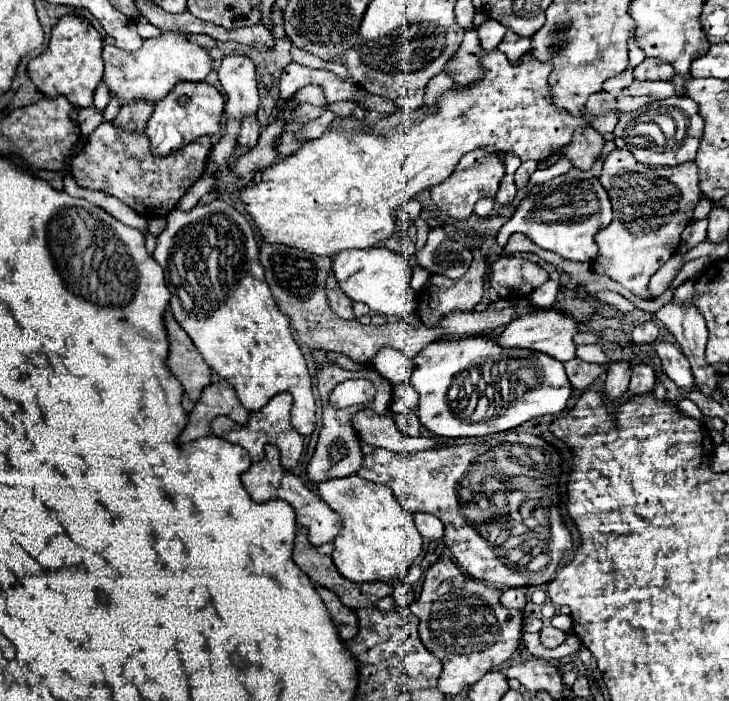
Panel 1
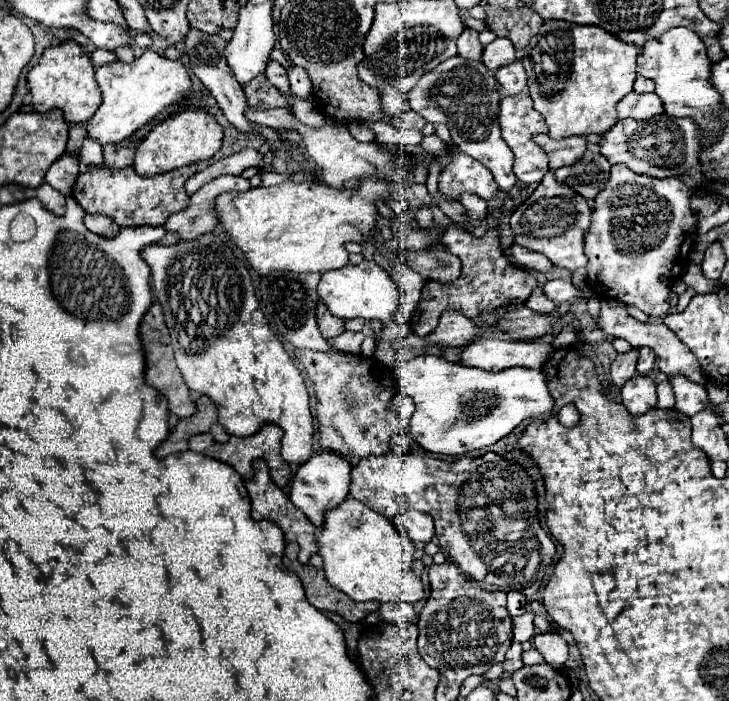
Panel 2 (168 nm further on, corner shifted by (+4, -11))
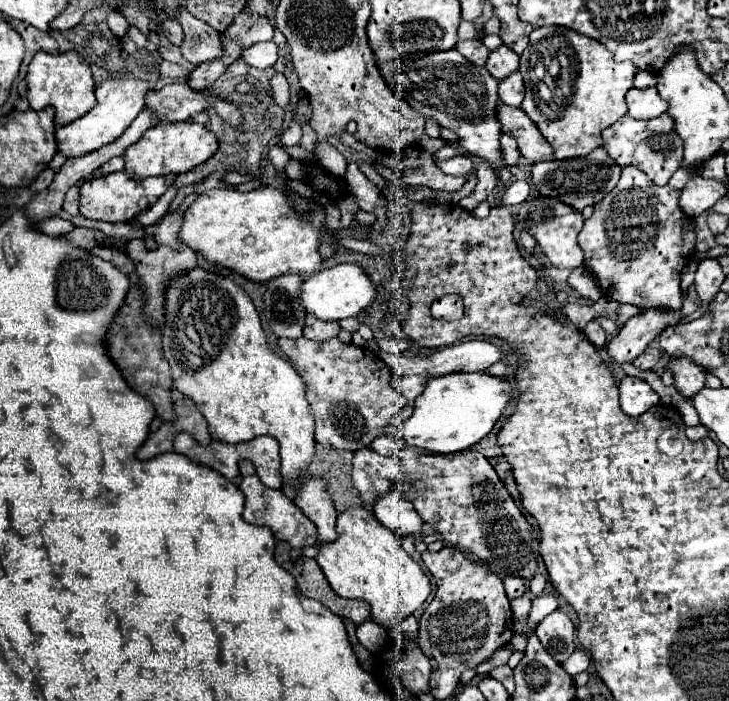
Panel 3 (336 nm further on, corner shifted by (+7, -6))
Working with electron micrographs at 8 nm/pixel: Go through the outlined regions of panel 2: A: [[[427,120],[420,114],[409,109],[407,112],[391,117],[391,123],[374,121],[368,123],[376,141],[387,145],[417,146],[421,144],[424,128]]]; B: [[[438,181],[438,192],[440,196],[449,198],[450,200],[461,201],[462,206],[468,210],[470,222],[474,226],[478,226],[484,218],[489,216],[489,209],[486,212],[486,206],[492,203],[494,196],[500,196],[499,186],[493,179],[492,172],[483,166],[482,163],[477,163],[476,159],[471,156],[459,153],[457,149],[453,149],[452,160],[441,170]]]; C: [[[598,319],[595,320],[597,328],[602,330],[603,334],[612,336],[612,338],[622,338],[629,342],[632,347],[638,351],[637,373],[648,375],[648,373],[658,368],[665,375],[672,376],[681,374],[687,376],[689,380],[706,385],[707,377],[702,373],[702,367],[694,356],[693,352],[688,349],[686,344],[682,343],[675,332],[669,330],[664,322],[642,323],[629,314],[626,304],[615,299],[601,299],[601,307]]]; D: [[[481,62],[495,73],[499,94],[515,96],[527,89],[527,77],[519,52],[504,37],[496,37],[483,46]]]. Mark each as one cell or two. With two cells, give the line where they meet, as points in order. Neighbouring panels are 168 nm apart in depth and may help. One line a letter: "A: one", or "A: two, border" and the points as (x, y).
A: two, border (390, 123), (399, 128), (420, 131)
B: two, border (459, 199), (466, 192), (475, 194), (489, 202)
C: two, border (636, 348), (642, 345), (648, 346), (655, 353), (656, 367)
D: two, border (518, 57), (505, 64), (493, 71)

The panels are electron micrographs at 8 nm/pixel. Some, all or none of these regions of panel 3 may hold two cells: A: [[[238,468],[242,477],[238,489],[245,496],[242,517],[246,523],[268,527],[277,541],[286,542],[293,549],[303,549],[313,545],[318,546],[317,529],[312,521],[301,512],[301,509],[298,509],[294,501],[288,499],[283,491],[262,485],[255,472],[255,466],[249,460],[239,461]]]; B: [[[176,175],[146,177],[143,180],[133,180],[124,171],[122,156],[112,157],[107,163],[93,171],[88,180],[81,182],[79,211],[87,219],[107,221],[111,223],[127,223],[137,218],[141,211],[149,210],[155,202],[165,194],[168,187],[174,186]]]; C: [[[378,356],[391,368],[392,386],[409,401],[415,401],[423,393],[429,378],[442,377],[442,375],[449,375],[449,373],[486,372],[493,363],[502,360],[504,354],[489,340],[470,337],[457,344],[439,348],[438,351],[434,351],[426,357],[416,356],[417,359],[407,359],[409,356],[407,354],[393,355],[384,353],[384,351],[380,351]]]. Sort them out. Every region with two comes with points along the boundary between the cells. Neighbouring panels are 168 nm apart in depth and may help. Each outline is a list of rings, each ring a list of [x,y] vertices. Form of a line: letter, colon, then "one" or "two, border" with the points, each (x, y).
A: one
B: two, border (123, 171), (117, 170), (104, 176), (90, 178)
C: one

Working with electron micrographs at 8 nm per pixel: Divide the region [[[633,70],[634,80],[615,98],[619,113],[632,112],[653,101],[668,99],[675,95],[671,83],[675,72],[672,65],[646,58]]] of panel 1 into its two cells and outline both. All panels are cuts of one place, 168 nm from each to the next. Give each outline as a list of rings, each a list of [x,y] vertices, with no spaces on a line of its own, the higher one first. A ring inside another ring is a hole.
[[[646,58],[634,67],[634,78],[637,81],[671,81],[675,69],[663,61]]]
[[[635,78],[620,91],[617,101],[619,113],[632,112],[656,100],[668,99],[675,95],[671,81],[637,81]]]

